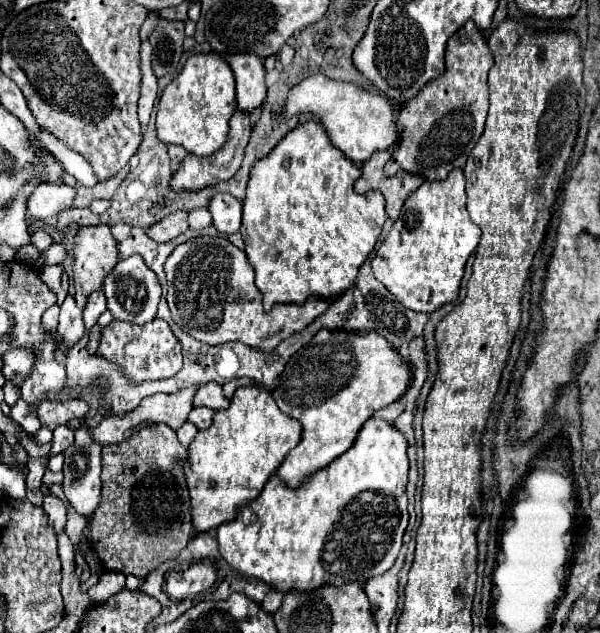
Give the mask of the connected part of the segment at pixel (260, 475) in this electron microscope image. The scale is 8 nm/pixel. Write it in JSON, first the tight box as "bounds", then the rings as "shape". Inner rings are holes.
{"bounds":[183,388,301,532],"shape":[[[239,388],[231,398],[231,406],[215,412],[213,424],[207,430],[199,430],[187,448],[189,458],[183,472],[191,496],[193,528],[207,532],[235,518],[235,510],[261,494],[265,482],[299,440],[301,422],[283,414],[265,388]],[[245,450],[251,450],[251,455],[243,456],[247,454]]]}

